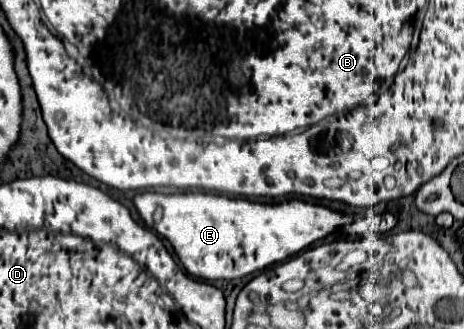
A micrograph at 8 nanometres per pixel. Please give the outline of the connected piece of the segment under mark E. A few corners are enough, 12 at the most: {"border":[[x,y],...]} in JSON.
{"border":[[142,192],[134,206],[186,272],[234,280],[326,238],[350,216]]}

